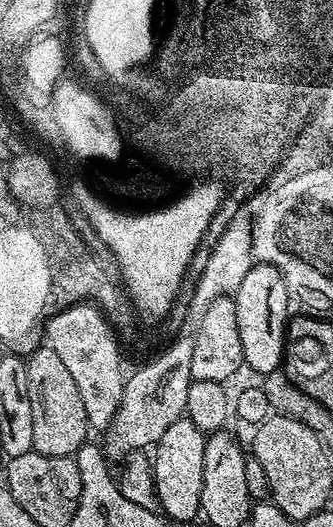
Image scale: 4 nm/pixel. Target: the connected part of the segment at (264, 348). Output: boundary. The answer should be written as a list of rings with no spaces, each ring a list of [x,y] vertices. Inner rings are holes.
[[[264,262],[251,266],[248,276],[244,276],[244,280],[238,285],[233,300],[236,304],[236,324],[240,332],[240,344],[244,348],[243,363],[247,367],[251,366],[258,376],[279,369],[283,365],[286,325],[292,305],[292,299],[286,290],[285,280],[282,279],[280,271]]]

